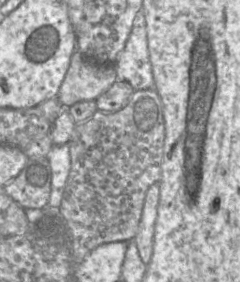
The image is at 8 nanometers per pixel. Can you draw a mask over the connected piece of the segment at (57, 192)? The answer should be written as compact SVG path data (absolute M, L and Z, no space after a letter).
M69 144L53 145L46 157L52 171L51 195L48 206L59 208L71 169Z

